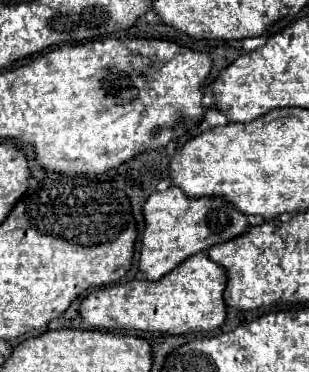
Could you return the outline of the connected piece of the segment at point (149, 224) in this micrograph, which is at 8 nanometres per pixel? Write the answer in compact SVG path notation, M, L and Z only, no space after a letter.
M170 185L164 191L154 191L148 197L148 201L144 205L144 219L146 219L146 229L142 235L140 271L150 281L164 277L184 259L188 259L200 251L208 251L216 243L224 243L224 241L230 241L230 239L242 235L250 227L248 217L242 211L238 211L224 197L190 199L176 185Z

